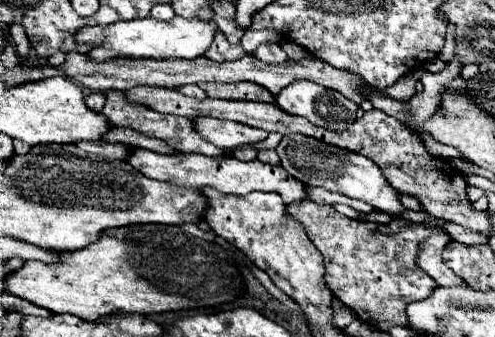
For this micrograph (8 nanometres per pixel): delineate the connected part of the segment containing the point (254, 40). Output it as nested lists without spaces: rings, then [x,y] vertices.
[[[246,29],[246,35],[242,37],[240,45],[246,49],[246,53],[254,55],[254,49],[258,49],[258,45],[262,45],[266,41],[278,43],[278,33],[276,31],[252,31],[252,29]]]

